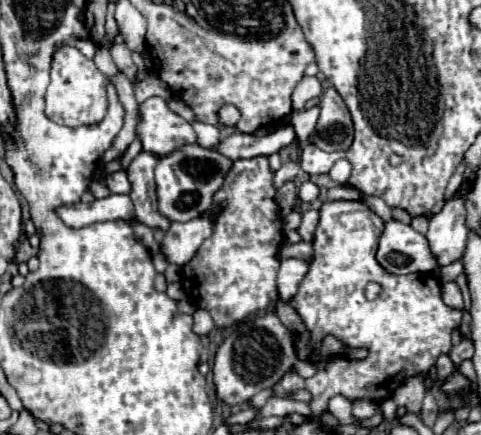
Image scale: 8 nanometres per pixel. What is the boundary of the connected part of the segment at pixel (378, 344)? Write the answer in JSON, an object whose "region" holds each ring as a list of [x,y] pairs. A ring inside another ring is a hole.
{"region":[[[336,200],[336,202],[324,202],[320,206],[320,224],[314,236],[314,260],[310,264],[308,274],[304,276],[298,294],[290,300],[290,304],[298,310],[304,324],[308,326],[312,334],[312,354],[310,360],[320,366],[320,372],[308,380],[300,378],[296,372],[286,374],[276,386],[274,396],[286,396],[290,390],[306,388],[312,392],[312,414],[320,416],[328,400],[336,394],[344,394],[348,400],[366,398],[372,402],[390,398],[392,392],[402,384],[406,376],[428,372],[428,368],[436,362],[436,358],[442,352],[450,352],[450,336],[452,330],[460,326],[462,312],[448,308],[440,298],[440,280],[434,274],[412,274],[412,276],[392,276],[382,270],[382,266],[374,260],[378,238],[384,232],[384,222],[360,200]],[[370,282],[378,282],[382,286],[382,292],[378,300],[366,300],[366,286]],[[326,334],[338,336],[348,346],[364,346],[368,348],[368,356],[360,362],[350,362],[344,358],[330,358],[322,360],[318,354],[318,346]]]}

